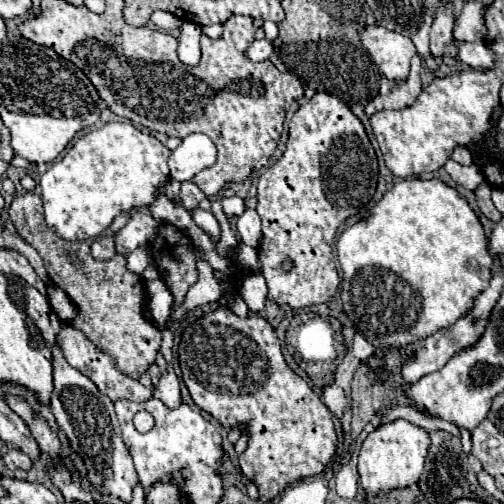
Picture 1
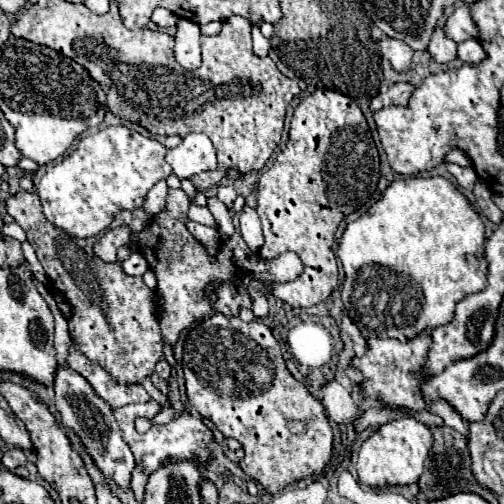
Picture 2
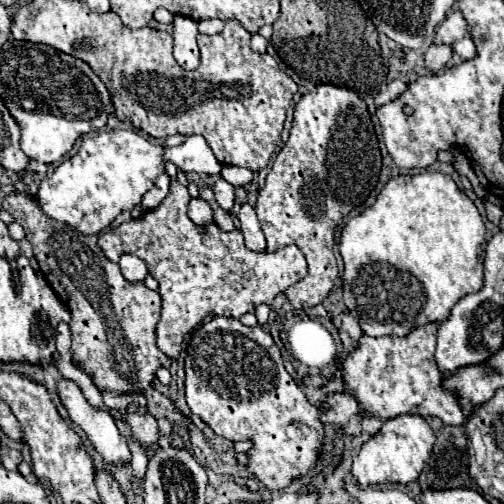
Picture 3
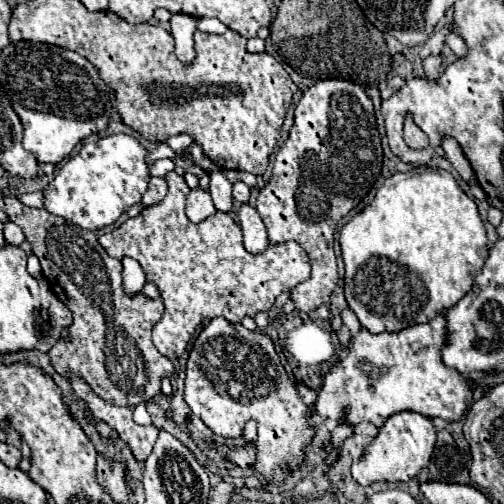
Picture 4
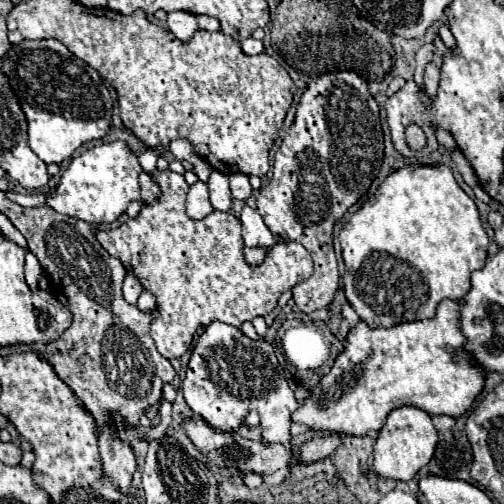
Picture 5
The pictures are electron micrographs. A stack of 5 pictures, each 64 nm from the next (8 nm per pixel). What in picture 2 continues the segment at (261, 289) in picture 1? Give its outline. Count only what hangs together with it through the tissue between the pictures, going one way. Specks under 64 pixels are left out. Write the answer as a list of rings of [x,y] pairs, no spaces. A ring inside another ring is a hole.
[[[252,292],[252,312],[256,318],[268,316],[268,302],[264,296],[260,296],[260,292]]]

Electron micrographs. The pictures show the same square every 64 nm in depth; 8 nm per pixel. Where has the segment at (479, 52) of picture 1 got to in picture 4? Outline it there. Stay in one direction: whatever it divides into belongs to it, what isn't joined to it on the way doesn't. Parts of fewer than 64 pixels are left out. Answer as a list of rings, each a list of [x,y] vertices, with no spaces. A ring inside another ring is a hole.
[[[448,32],[448,36],[446,36],[446,44],[450,46],[450,50],[452,50],[456,56],[464,56],[464,52],[466,52],[466,48],[464,48],[464,40],[460,40],[454,32]]]

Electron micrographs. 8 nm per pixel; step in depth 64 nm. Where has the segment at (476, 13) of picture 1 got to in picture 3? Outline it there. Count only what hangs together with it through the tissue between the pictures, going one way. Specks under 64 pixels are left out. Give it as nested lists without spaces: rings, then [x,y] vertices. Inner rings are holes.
[[[456,10],[454,14],[450,14],[450,16],[438,26],[432,44],[452,44],[454,40],[464,38],[464,36],[468,36],[468,30],[466,30],[464,18],[462,18],[460,12]]]

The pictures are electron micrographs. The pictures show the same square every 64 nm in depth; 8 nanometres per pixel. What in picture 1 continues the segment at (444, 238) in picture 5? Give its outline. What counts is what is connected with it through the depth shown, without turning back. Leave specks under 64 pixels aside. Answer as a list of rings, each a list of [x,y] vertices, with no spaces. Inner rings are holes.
[[[406,178],[394,184],[370,210],[368,218],[348,226],[338,238],[338,260],[344,272],[344,312],[372,346],[410,346],[440,328],[452,326],[492,278],[492,256],[484,228],[466,198],[438,178]]]

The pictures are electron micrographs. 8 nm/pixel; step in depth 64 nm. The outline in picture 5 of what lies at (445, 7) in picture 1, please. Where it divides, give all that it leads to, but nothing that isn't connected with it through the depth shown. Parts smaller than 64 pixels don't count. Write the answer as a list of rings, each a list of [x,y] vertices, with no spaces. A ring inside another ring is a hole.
[[[430,62],[428,66],[426,66],[426,72],[424,72],[424,84],[426,84],[426,96],[432,100],[434,96],[436,96],[436,92],[438,92],[438,74],[440,74],[440,70]]]

